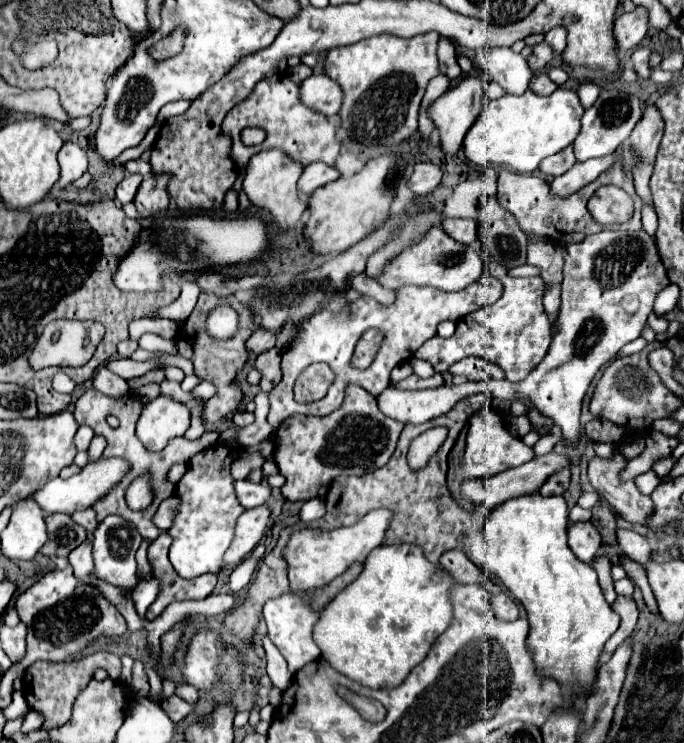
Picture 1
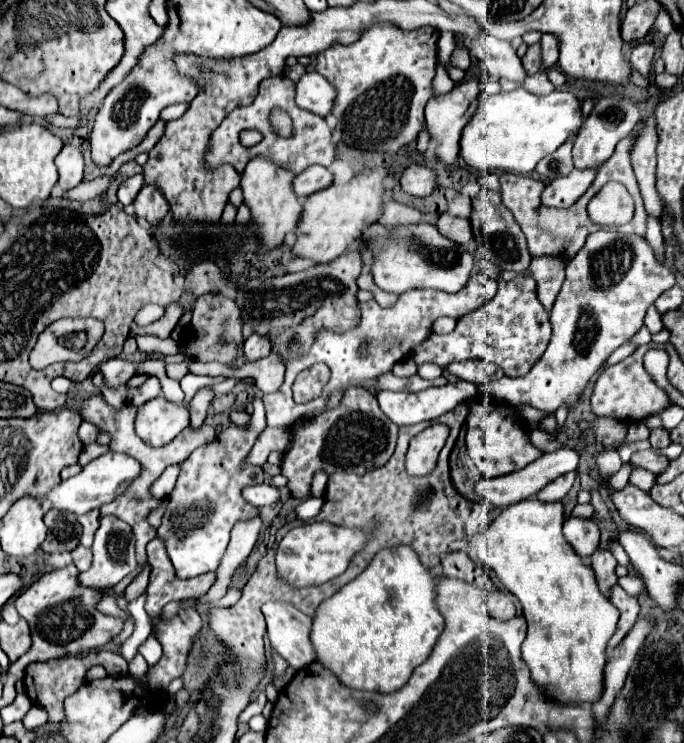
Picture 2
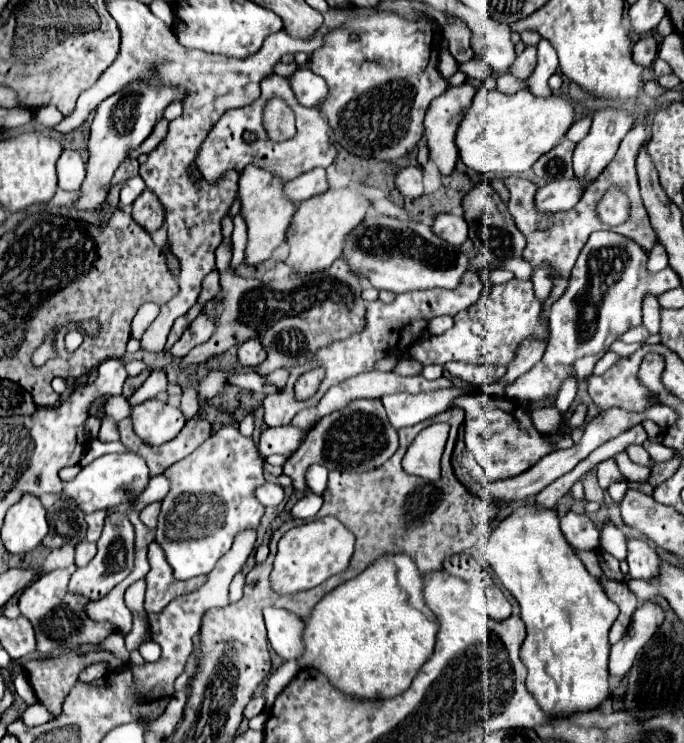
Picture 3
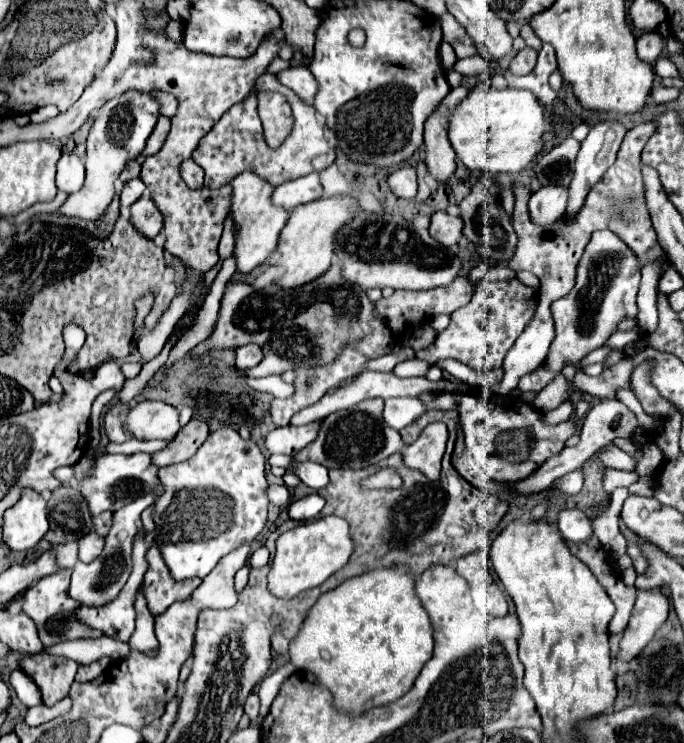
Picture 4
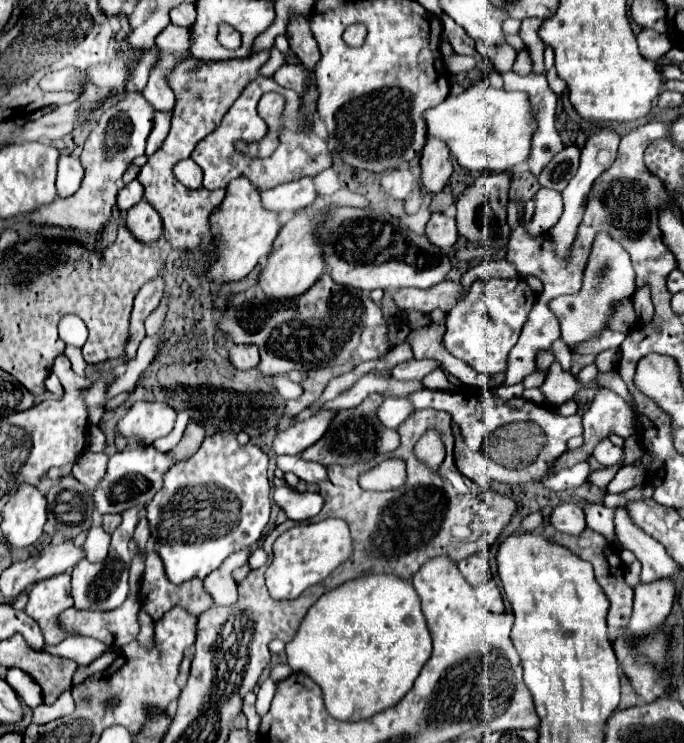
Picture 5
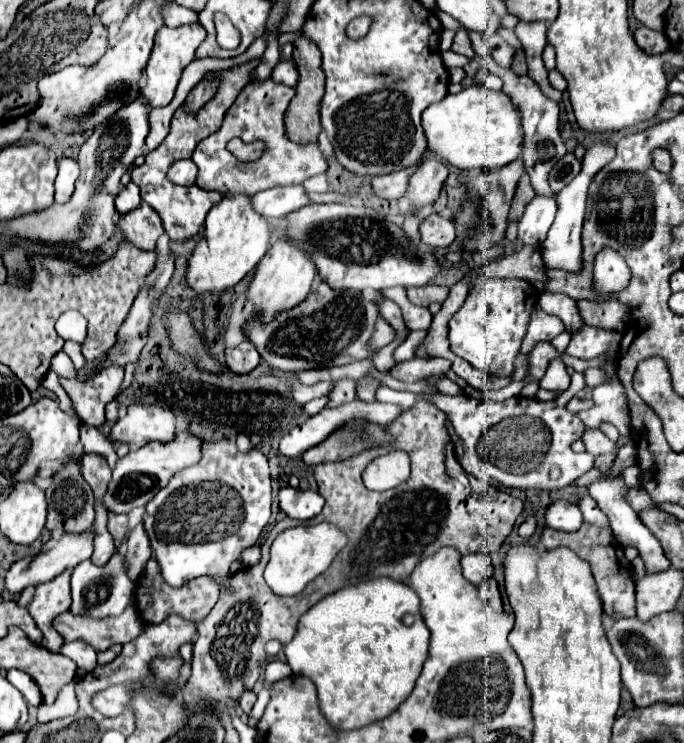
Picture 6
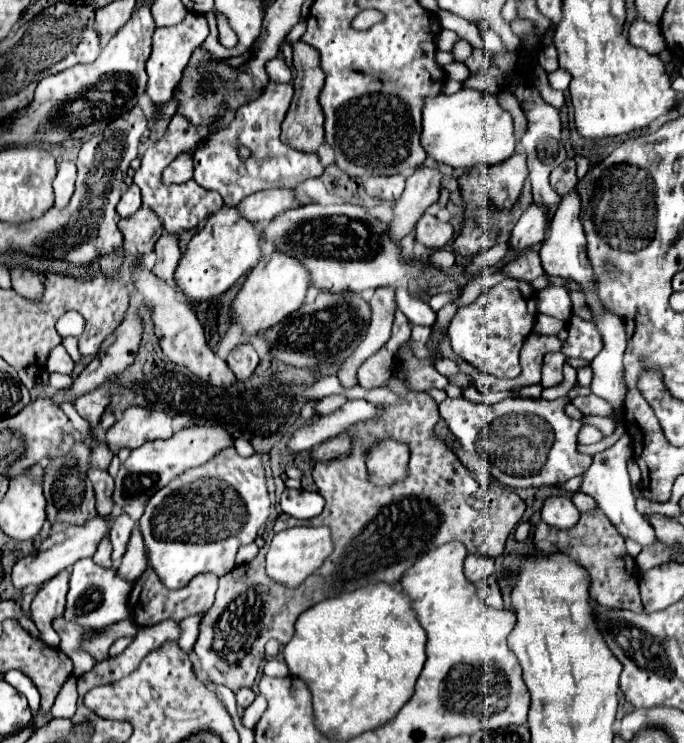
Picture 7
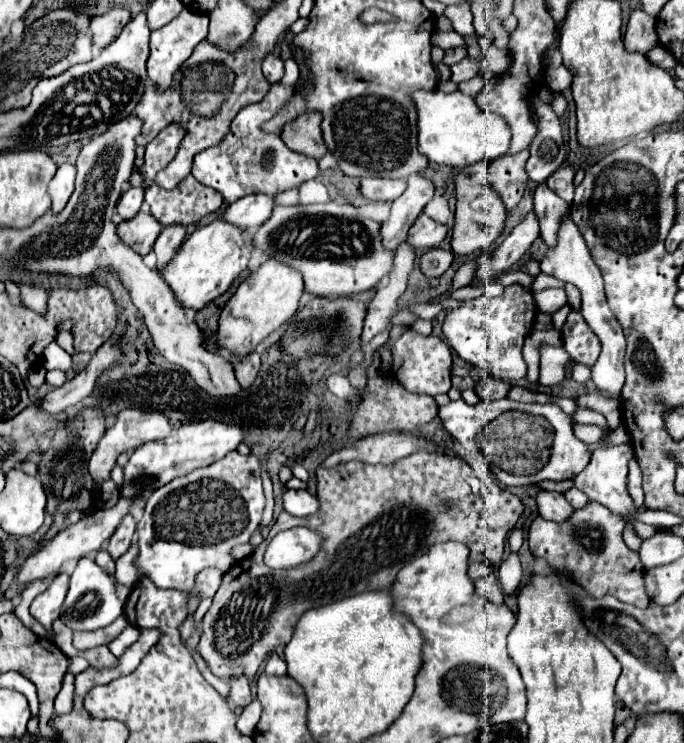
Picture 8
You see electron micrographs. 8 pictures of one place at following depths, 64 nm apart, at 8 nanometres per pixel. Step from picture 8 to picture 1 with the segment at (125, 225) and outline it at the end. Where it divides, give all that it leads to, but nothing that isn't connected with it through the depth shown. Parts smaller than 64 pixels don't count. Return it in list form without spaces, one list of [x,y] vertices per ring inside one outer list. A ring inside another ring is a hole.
[[[150,174],[140,184],[138,194],[134,198],[134,204],[136,204],[138,214],[142,218],[156,216],[158,212],[168,210],[170,196],[166,192],[166,182],[168,182],[168,176],[154,176],[154,174]]]

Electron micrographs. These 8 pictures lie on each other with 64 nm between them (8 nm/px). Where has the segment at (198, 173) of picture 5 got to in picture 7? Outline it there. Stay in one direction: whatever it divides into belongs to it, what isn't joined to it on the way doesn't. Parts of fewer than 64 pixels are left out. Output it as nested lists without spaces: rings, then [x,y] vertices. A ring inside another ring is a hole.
[[[194,150],[180,154],[164,172],[162,172],[162,182],[164,184],[182,184],[186,180],[193,178],[193,160]]]

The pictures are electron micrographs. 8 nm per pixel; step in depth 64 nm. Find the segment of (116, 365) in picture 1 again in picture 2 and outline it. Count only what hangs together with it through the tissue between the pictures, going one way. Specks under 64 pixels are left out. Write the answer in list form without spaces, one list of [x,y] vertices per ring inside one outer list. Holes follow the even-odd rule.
[[[122,358],[106,360],[106,362],[102,364],[104,382],[110,388],[118,388],[120,384],[126,384],[126,382],[136,374],[134,368],[136,368],[134,362],[128,362],[128,360],[122,360]]]

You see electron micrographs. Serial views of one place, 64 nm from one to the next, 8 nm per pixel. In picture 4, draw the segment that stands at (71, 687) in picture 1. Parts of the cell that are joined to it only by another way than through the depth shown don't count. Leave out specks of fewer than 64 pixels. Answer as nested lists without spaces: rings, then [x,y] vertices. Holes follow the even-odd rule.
[[[38,652],[34,656],[26,656],[20,660],[20,668],[32,676],[36,686],[42,692],[42,702],[46,706],[62,700],[76,676],[78,662],[62,656],[50,656],[46,652]]]

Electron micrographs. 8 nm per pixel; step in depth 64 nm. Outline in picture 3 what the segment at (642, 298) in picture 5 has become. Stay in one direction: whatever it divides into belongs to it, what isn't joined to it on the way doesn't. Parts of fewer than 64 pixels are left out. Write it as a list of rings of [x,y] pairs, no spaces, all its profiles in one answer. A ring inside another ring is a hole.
[[[656,242],[652,248],[652,254],[648,256],[648,272],[660,272],[666,266],[668,266],[668,254],[660,246],[660,242]],[[644,296],[642,304],[642,324],[650,334],[658,334],[660,330],[660,304],[656,296]]]

